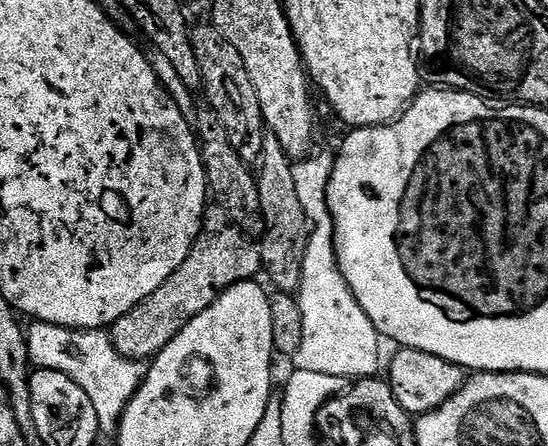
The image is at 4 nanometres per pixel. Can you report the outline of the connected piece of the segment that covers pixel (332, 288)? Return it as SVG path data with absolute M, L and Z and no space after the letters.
M318 151L304 157L303 160L297 160L292 166L294 192L302 203L302 211L306 211L306 219L310 228L306 243L306 259L302 259L302 279L298 290L298 300L302 311L302 347L298 347L298 351L290 358L290 361L296 369L318 371L318 375L334 375L345 379L376 377L379 374L379 369L380 372L382 369L382 361L380 365L380 344L382 344L380 332L374 327L370 315L366 315L366 311L362 311L358 299L354 299L336 258L336 228L328 206L328 188L335 166L336 163L331 152L328 154L318 153Z

